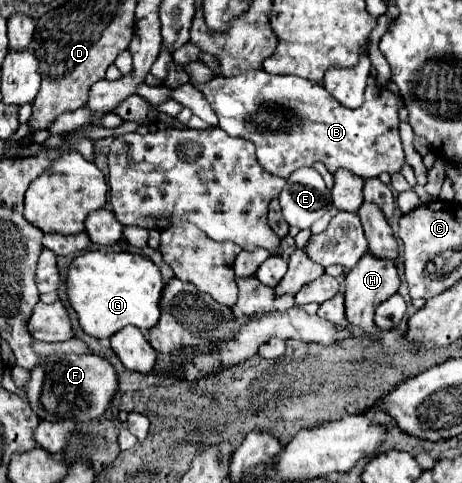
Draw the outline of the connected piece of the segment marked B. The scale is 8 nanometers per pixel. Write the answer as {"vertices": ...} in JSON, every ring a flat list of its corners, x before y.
{"vertices":[[251,70,249,74,233,78,223,78,221,74,217,74,205,84,195,84,195,88,199,88,209,100,213,112,219,118,219,128,223,128,231,136,251,140,257,148,259,164,275,176,289,178,301,166,323,162,331,174,339,168,347,168,361,178,373,178,381,172,397,174,407,162,399,138,399,108,405,106,405,100,387,88,379,90,377,84,367,86,365,104,355,110,341,106,321,84,313,80,305,80,299,76,275,76,267,74,265,70]]}

